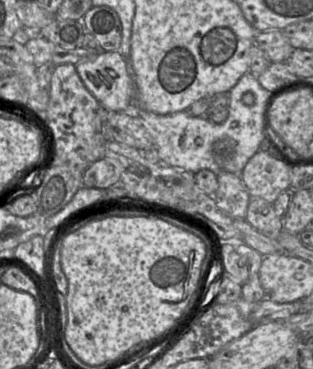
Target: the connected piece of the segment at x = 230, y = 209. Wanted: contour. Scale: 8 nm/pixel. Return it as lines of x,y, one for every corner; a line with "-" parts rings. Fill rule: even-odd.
220,172
217,182
218,189
213,196
217,205
230,216
245,219
251,197
240,174

